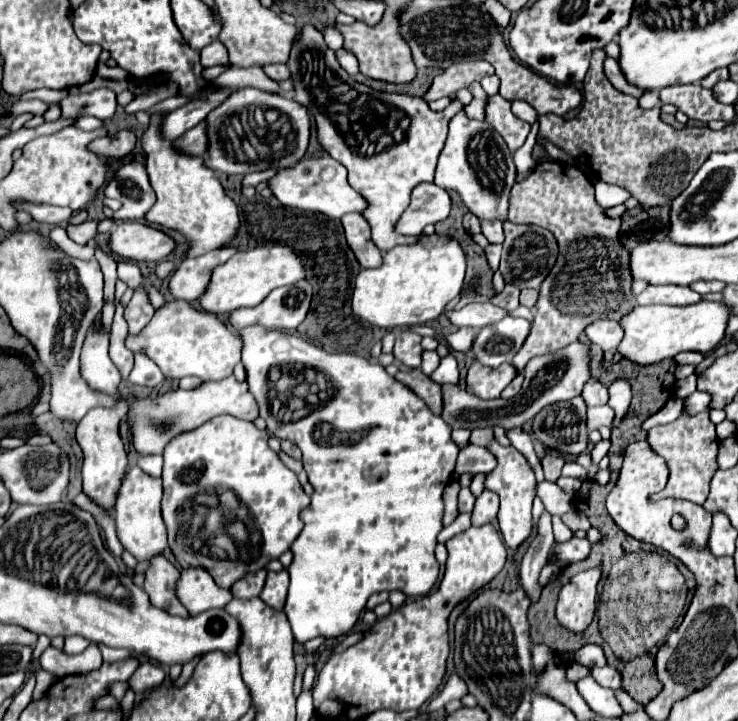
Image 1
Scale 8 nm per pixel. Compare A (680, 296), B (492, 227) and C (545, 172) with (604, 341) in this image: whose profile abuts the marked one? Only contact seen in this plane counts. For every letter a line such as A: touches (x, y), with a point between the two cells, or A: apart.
A: apart
B: apart
C: touches (599, 319)

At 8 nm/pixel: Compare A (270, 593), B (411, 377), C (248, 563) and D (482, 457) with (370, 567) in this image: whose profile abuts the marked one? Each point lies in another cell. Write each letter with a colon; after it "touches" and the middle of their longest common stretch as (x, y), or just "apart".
A: touches (287, 589)
B: touches (417, 395)
C: touches (302, 521)
D: touches (455, 463)

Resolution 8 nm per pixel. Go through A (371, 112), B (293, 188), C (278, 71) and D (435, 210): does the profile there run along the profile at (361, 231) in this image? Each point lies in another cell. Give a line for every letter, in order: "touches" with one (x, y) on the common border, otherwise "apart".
A: touches (369, 225)
B: touches (350, 212)
C: apart
D: apart

